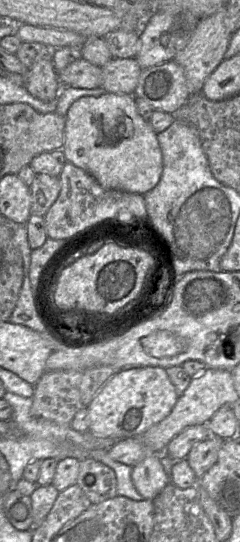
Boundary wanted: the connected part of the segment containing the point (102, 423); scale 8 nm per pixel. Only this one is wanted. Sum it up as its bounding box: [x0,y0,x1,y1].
[88,367,179,439]

